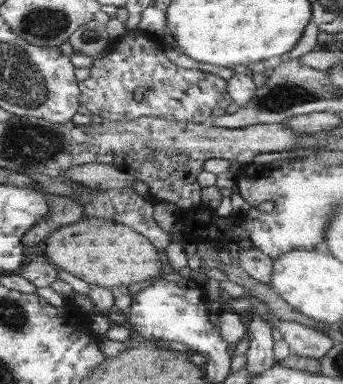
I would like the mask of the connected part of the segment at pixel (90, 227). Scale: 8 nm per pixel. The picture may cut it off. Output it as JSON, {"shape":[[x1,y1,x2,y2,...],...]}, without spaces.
{"shape":[[92,218,72,226,61,226,56,234,45,240,45,254,52,260,53,266,60,266,74,276,98,284,107,289,114,286,128,286,132,282,142,282,148,278,158,278,160,272,166,271,164,256,158,252,158,247,152,244,150,238,132,230,130,226,122,226,118,222]]}

